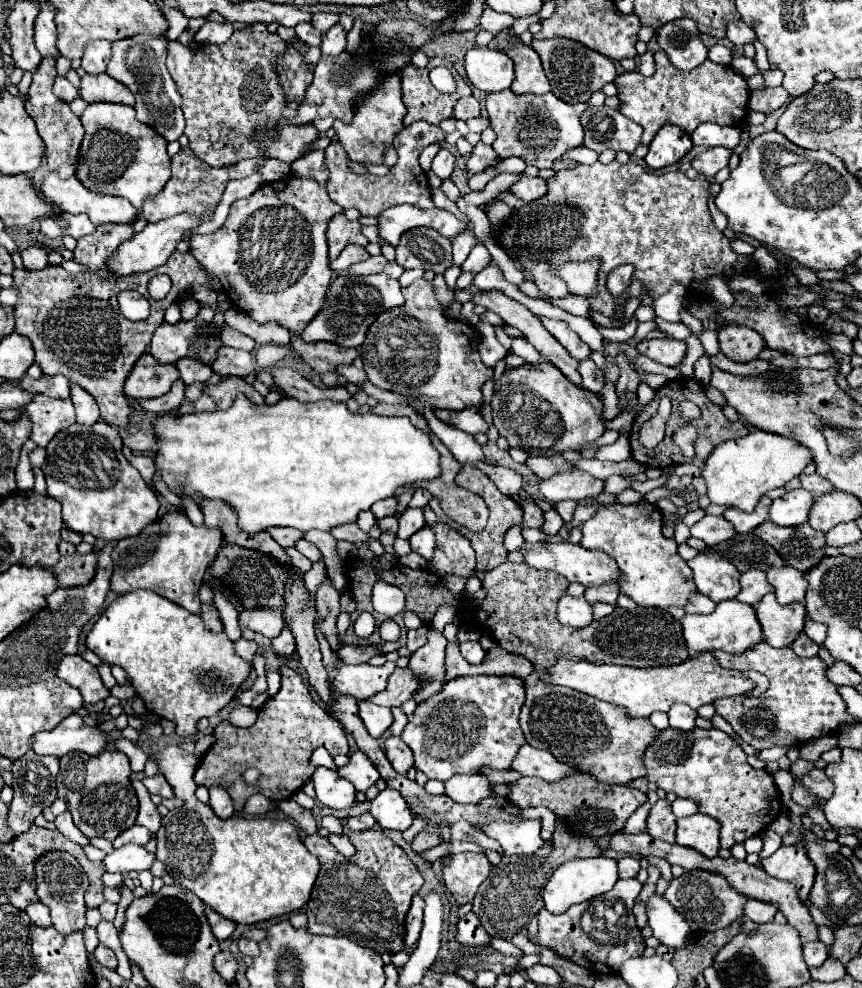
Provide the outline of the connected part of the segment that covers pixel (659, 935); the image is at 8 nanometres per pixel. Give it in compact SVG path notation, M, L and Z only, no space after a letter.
M659 894L651 896L651 900L647 902L647 916L649 916L649 926L653 930L653 936L661 944L673 950L679 950L687 944L691 936L691 926L663 896Z

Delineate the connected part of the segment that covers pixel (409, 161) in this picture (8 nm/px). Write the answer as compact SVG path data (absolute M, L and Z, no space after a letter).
M415 122L405 126L397 136L395 136L395 150L399 154L399 162L389 168L385 176L373 176L373 174L355 174L349 164L349 156L341 148L339 142L331 144L327 148L325 156L325 166L329 170L329 180L327 180L327 192L331 200L335 200L341 208L357 208L363 216L379 216L379 212L397 206L397 204L413 204L417 208L433 208L431 202L431 190L425 180L425 172L419 166L419 154L425 146L435 144L435 142L445 142L445 132L439 126L431 126L429 122Z

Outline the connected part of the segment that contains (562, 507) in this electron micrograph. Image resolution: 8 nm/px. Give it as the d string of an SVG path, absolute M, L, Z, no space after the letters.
M566 500L556 503L553 508L560 513L565 522L570 522L577 505L578 501Z

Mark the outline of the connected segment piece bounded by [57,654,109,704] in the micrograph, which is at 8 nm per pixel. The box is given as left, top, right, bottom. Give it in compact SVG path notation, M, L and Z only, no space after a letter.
M79 654L63 656L57 666L57 676L79 688L85 702L89 704L97 704L99 700L105 700L109 696L109 690L103 686L97 668L85 662Z

